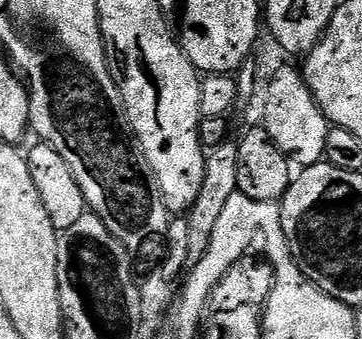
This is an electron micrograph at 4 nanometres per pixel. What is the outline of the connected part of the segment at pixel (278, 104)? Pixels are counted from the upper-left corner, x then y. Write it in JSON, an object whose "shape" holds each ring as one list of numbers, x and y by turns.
{"shape":[[292,65,280,69,267,84,263,128,275,145,297,166,316,165,325,158,326,135,331,129,323,111,318,107,303,74]]}

